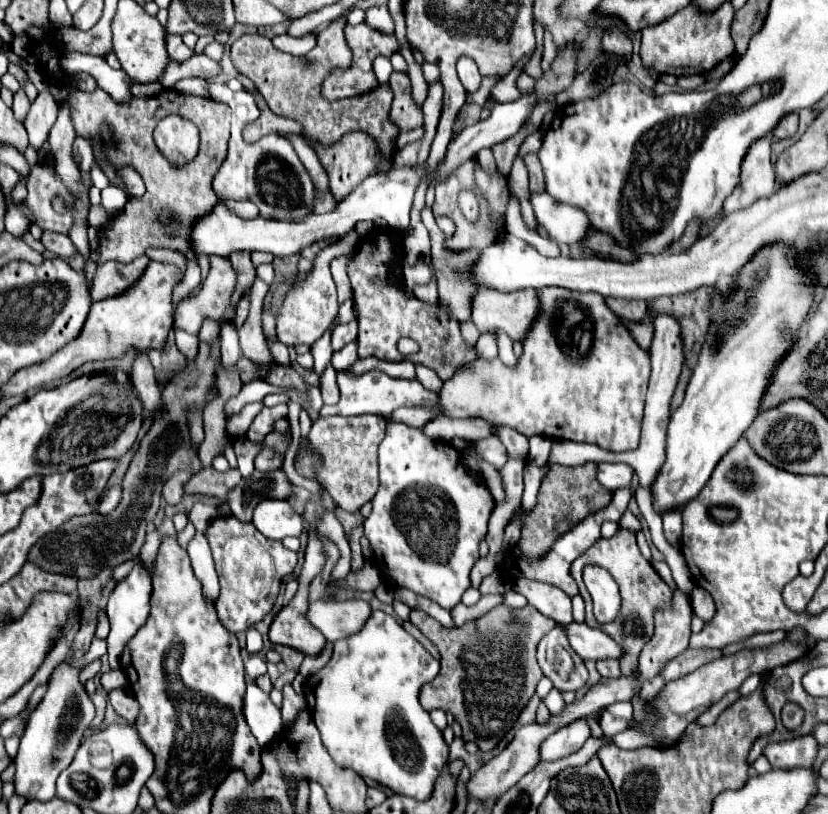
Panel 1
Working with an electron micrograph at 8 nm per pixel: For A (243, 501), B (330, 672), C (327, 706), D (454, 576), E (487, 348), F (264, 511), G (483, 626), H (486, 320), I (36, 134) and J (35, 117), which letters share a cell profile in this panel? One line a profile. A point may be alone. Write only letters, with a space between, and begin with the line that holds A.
A
B C
D
E
F
G
H
I J

